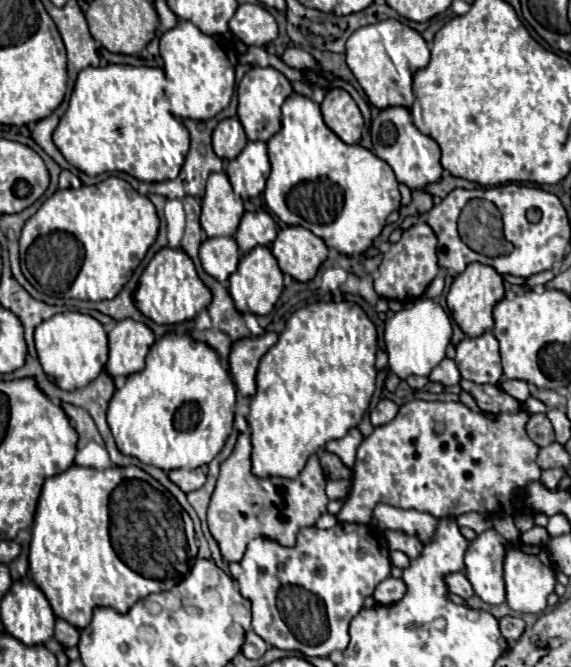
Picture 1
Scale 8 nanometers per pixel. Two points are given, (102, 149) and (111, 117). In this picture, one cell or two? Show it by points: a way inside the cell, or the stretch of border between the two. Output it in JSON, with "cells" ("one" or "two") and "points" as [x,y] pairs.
{"cells":"one","points":[[96,141]]}

